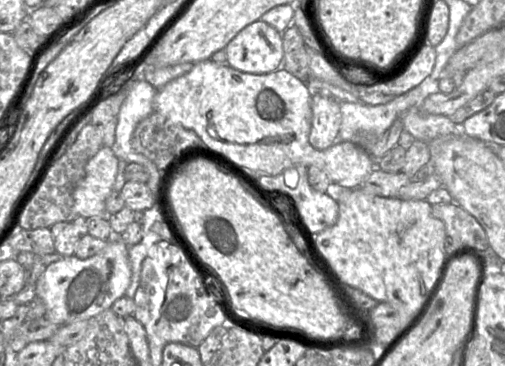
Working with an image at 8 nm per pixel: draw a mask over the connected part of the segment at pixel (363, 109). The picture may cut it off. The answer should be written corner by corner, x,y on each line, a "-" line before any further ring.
429,76
417,87
386,104
340,102
342,123
335,143
353,140
356,134
381,136
401,114
410,109
420,110
423,100
438,92
438,80

